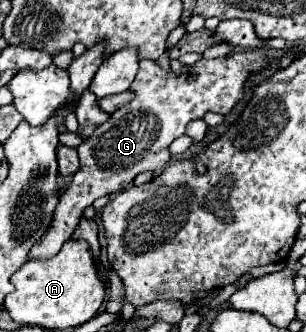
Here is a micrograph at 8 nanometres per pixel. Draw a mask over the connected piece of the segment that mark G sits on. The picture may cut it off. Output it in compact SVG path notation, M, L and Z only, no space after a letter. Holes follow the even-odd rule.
M240 49L222 59L200 59L194 65L184 65L184 69L176 73L160 69L154 61L140 61L138 75L130 85L136 93L134 101L114 111L112 117L78 147L80 169L74 173L68 189L60 195L52 225L48 227L48 233L32 245L28 261L42 261L56 255L64 241L72 237L82 211L98 197L122 191L142 171L162 169L170 161L168 145L184 135L186 123L192 119L202 119L206 111L226 115L240 101L244 81L250 71L264 69L266 63L266 55L258 49ZM190 71L198 75L196 81L188 81ZM98 159L102 159L102 165Z

